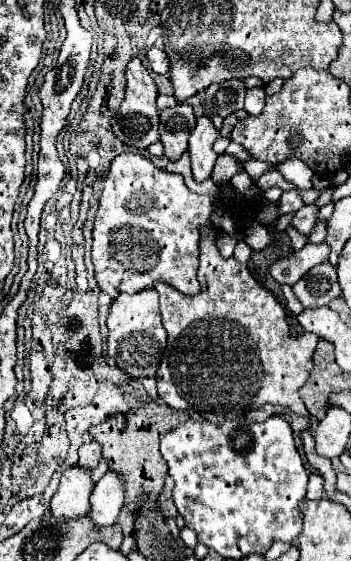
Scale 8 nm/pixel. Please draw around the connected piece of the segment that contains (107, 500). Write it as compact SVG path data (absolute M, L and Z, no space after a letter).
M109 471L107 475L103 475L99 479L99 483L95 485L95 489L89 497L89 501L91 501L89 517L95 525L95 529L115 525L119 511L123 507L123 493L125 493L123 489L125 489L125 483L119 473Z

